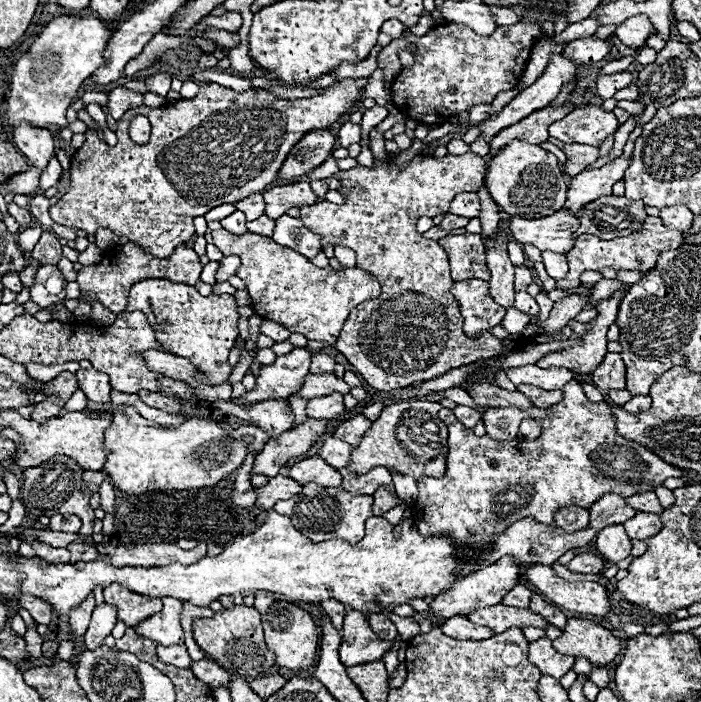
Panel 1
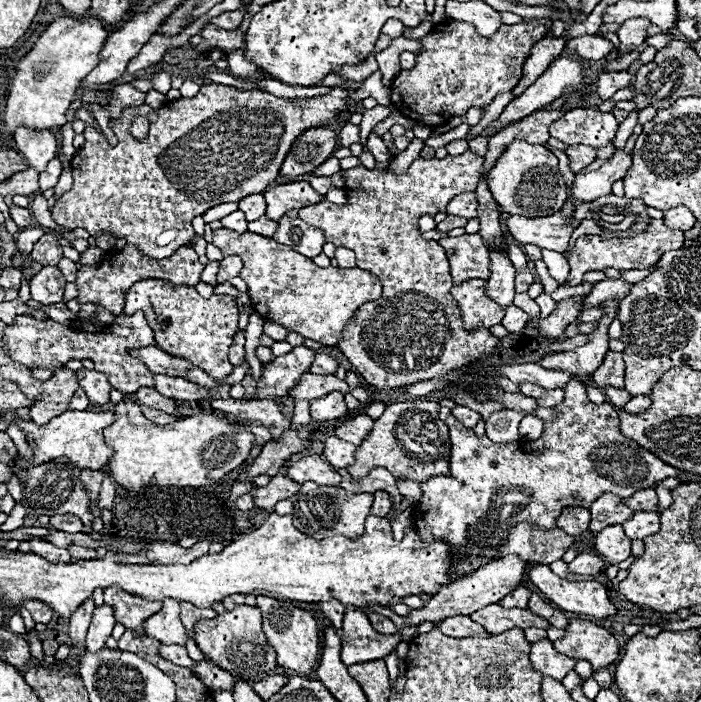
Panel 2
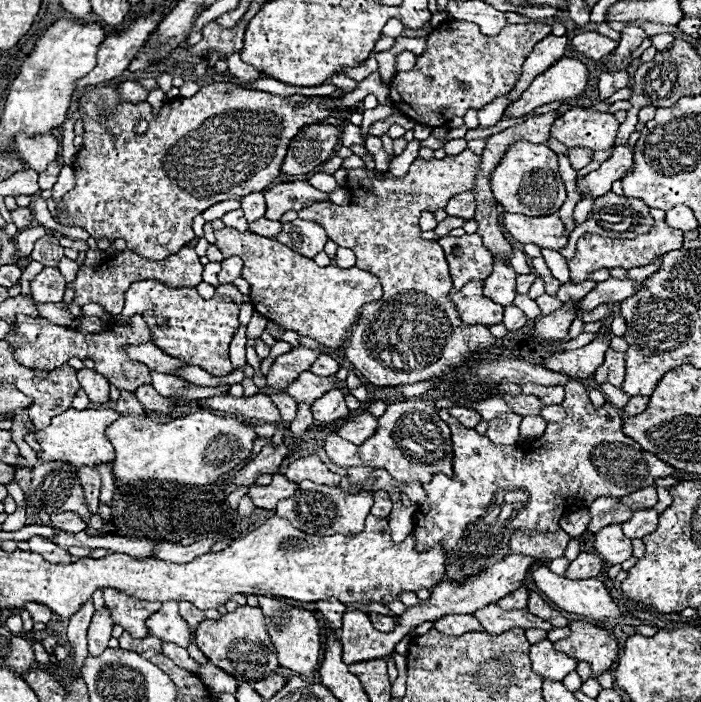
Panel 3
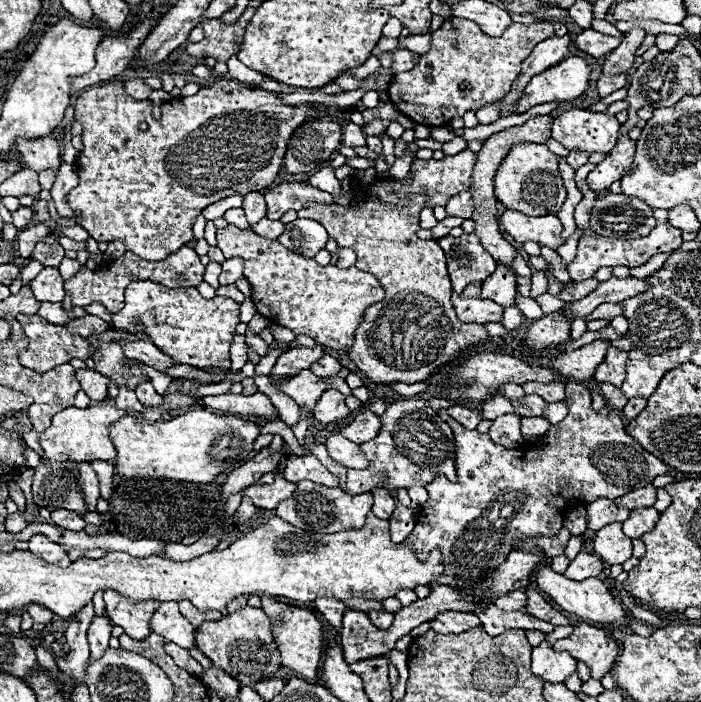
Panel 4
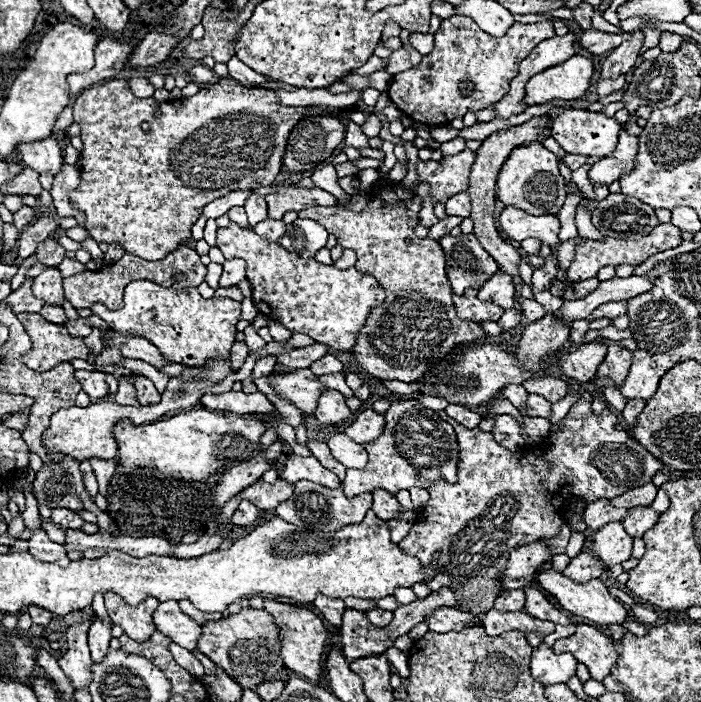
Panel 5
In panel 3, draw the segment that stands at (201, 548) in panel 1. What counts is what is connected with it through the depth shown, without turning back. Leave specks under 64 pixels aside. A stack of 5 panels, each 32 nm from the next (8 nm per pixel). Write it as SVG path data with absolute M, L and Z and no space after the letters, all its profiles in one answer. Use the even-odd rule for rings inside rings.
M202 538L190 546L182 546L180 543L174 542L160 542L158 550L152 556L168 560L168 562L188 562L188 560L194 560L194 558L210 552L214 544L216 544L216 540L212 540L212 538Z

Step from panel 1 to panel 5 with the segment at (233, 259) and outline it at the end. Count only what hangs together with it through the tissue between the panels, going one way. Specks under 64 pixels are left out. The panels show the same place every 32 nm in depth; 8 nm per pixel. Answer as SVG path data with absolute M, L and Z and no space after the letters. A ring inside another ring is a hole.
M240 258L228 260L224 264L224 272L220 276L220 286L228 288L228 286L236 286L238 282L246 280L246 262Z

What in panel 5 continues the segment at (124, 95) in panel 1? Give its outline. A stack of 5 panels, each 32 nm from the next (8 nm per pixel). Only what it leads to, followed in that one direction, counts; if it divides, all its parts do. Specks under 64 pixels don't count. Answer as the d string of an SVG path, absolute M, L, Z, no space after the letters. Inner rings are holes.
M132 78L132 80L130 80L130 86L132 86L132 92L134 92L138 98L152 96L154 90L156 90L156 88L148 82L148 78Z

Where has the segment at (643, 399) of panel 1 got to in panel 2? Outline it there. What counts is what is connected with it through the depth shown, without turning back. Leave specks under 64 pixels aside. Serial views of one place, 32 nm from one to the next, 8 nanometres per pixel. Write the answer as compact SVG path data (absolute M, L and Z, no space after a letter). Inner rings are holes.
M634 396L626 406L624 406L624 412L628 414L640 414L644 410L648 410L650 406L650 398L648 396Z

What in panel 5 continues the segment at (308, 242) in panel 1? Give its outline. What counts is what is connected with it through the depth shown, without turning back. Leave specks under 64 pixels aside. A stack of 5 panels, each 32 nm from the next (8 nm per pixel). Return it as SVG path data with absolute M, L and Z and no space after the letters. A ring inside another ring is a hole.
M294 220L286 226L286 234L278 240L288 252L312 260L320 246L326 246L328 230L314 220Z

